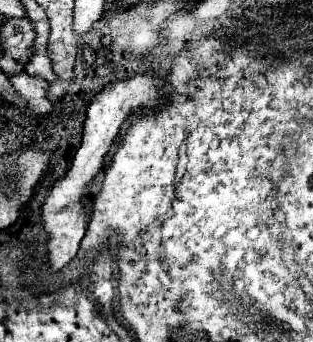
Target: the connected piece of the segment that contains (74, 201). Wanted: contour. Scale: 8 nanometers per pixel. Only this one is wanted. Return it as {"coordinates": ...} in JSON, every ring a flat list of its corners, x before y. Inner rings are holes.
{"coordinates":[[153,71,138,73,125,81,117,81,113,86,107,86,105,90,101,90,91,100,89,110,87,110,85,128,83,128,81,148,77,150,67,176,53,186,53,190,49,192,49,196,43,204,41,218,43,218,43,228,49,234,45,250,47,250,47,260,49,260,51,272,57,272,65,264,69,264,79,250,79,242,83,240,85,230,87,230,87,218,83,214,83,194,87,190,87,184,101,172,103,158,109,152,109,148,113,146,123,120,139,108,155,108,157,104,159,104,159,92,157,92]]}

